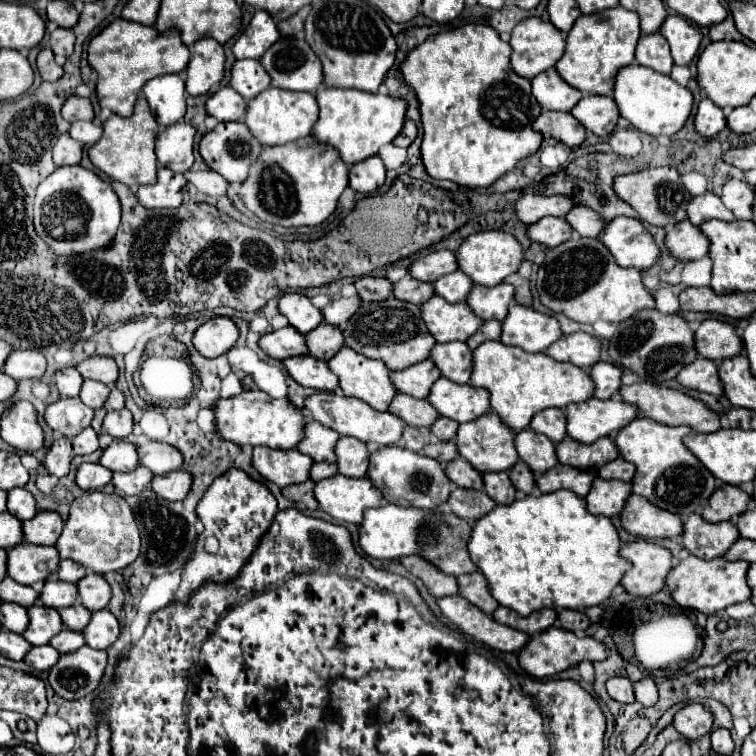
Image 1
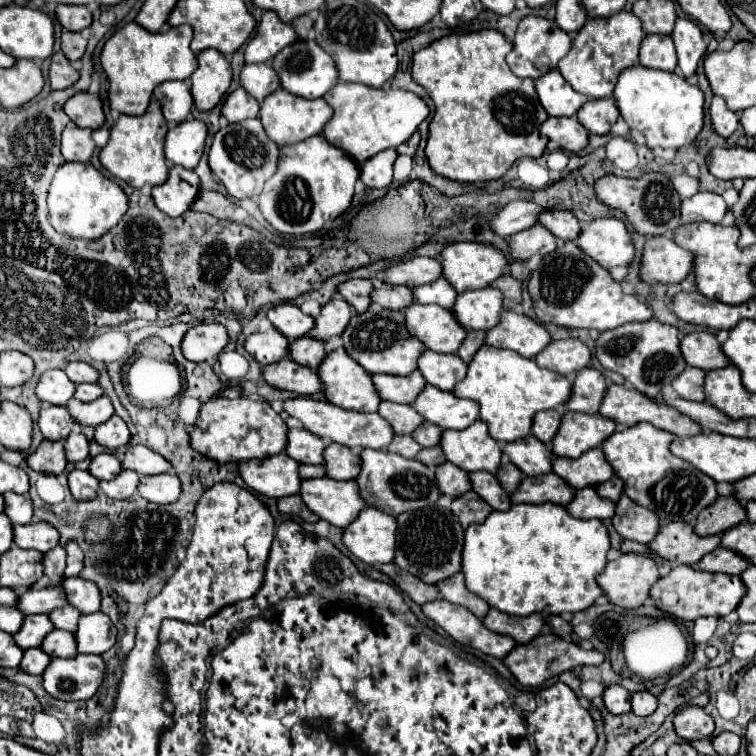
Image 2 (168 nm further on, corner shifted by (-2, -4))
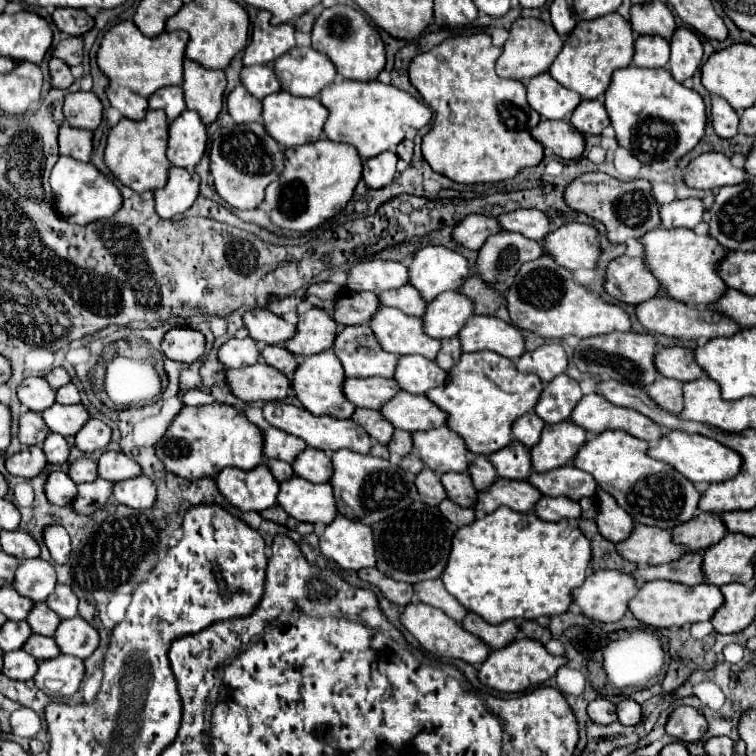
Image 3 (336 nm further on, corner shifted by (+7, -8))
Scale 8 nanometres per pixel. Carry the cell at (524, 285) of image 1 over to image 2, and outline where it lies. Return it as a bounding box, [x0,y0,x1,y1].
[492,276,522,310]

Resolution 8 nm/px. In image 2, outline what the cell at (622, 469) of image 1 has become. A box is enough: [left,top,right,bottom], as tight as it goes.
[596,476,624,502]

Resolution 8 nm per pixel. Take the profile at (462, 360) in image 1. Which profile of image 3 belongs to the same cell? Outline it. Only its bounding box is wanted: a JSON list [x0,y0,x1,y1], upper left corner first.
[395,356,447,394]

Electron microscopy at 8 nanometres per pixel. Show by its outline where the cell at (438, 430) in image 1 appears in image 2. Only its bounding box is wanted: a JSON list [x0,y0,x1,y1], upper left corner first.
[412,422,440,448]

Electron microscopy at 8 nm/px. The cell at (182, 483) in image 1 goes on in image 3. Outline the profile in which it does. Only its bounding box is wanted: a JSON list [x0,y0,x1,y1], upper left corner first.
[113,476,157,510]

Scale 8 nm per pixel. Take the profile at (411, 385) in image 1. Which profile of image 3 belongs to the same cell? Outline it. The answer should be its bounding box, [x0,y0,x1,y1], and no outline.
[343,378,399,410]

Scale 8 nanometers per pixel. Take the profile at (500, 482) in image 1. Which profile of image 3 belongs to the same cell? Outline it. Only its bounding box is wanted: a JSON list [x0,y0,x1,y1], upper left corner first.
[441,472,479,508]

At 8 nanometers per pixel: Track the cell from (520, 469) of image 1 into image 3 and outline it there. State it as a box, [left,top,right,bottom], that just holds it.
[469,456,497,490]

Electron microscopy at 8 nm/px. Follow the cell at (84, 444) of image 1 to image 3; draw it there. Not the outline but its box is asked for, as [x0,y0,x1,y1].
[43,434,71,466]

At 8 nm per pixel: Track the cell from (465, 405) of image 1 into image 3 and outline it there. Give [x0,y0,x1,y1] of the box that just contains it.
[381,392,443,432]

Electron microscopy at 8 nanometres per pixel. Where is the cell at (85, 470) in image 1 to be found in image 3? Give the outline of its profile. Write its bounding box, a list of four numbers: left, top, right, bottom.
[45,470,77,506]

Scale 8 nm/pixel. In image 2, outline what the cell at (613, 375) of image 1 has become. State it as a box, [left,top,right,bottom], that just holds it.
[564,368,606,414]

